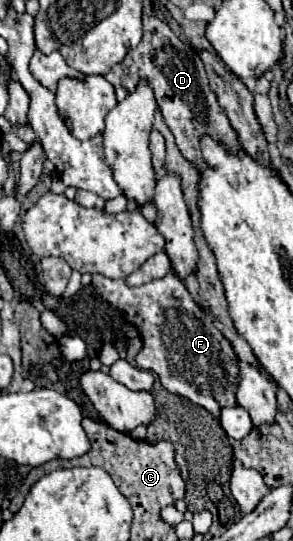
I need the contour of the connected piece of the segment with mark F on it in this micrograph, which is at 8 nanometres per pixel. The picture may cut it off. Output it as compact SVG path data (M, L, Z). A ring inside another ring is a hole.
M94 274L92 286L106 302L110 302L110 306L124 314L130 326L138 330L144 342L136 356L138 368L156 372L168 392L204 406L216 418L222 408L236 406L240 360L232 344L204 316L202 308L194 302L176 274L166 274L164 278L136 288L126 286L124 280L110 280L102 274Z

